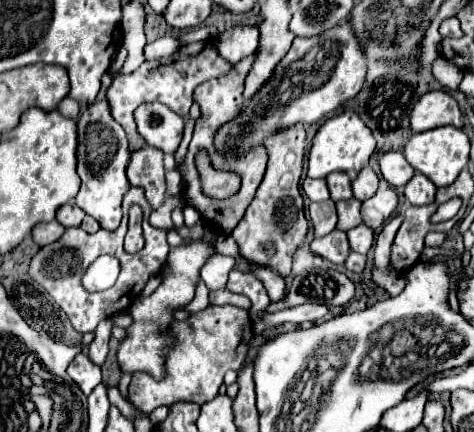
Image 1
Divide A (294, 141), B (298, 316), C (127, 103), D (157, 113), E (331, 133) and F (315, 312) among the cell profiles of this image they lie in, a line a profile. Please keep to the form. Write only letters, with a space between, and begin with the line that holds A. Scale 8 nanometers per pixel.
A
B F
C
D
E

